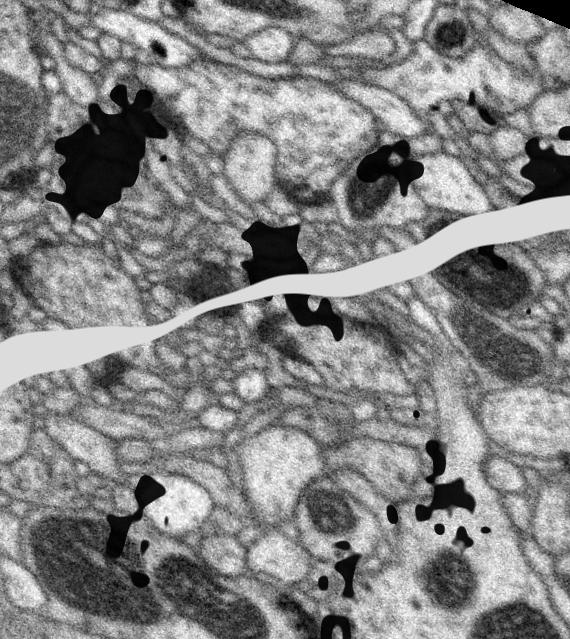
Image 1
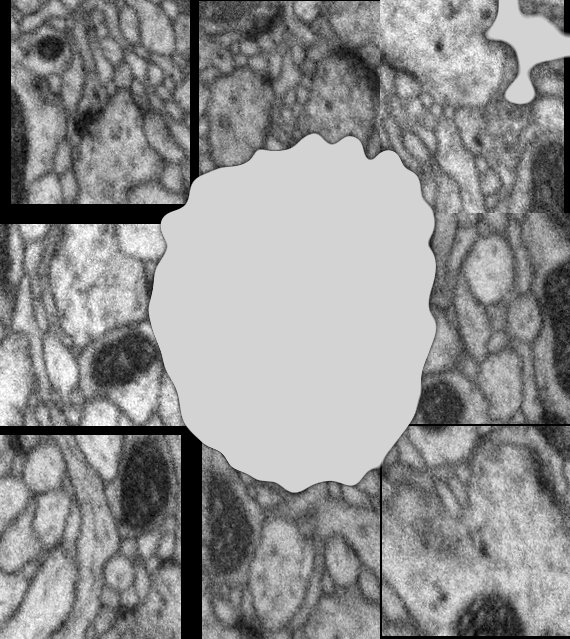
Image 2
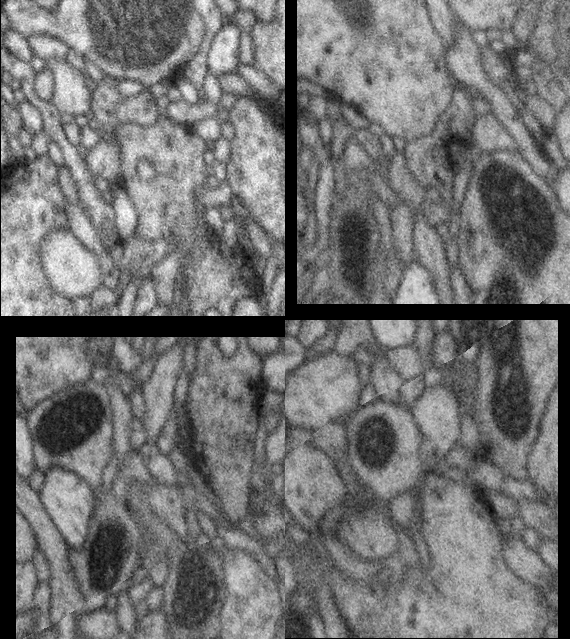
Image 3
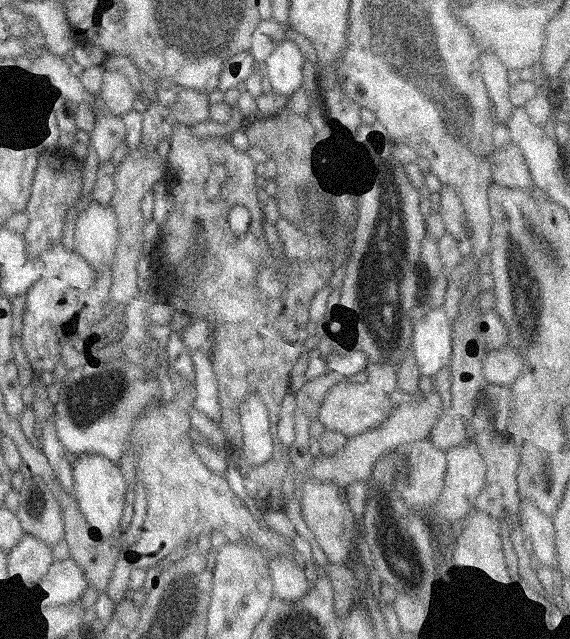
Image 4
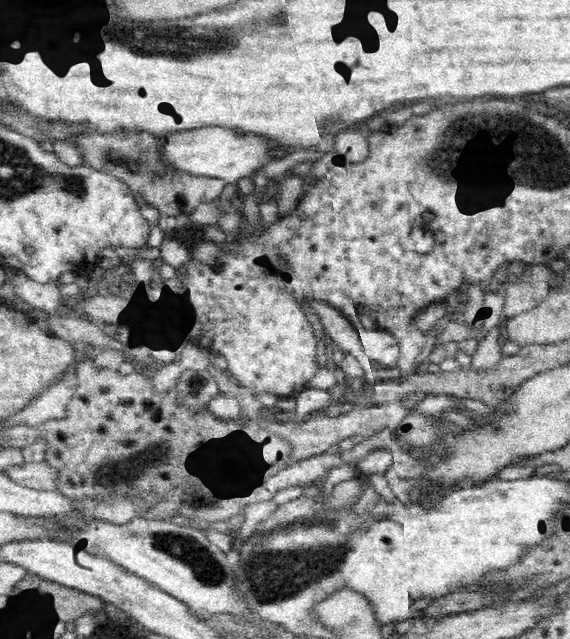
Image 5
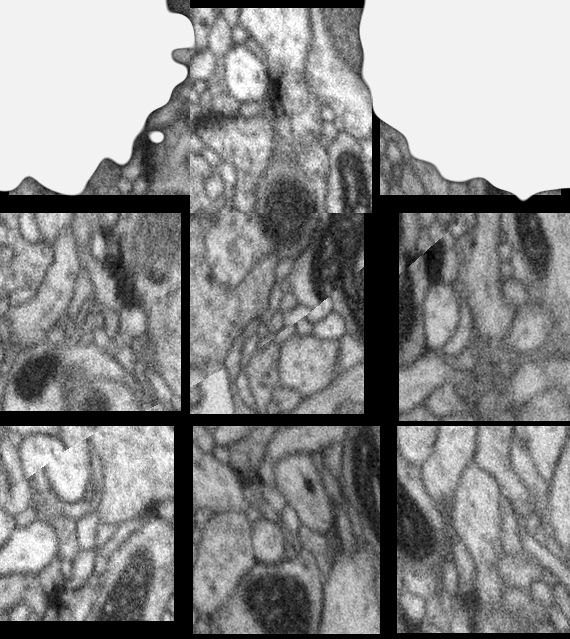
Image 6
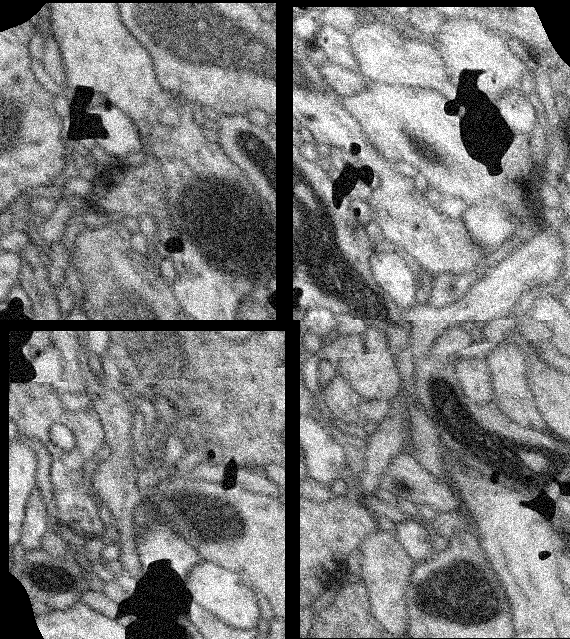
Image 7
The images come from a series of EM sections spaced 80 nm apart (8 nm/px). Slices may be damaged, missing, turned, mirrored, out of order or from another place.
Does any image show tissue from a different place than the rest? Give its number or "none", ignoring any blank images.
5

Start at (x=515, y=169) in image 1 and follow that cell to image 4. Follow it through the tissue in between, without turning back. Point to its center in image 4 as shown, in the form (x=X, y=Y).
(x=28, y=562)

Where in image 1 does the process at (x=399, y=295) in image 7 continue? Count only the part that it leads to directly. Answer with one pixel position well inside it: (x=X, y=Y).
(x=171, y=503)

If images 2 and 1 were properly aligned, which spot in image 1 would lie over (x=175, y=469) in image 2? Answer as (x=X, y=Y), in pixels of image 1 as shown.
(x=468, y=302)

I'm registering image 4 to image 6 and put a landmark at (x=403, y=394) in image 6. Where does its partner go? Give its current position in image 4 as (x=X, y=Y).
(x=408, y=431)

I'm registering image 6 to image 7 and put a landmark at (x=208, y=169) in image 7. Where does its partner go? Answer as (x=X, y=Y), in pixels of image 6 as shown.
(x=306, y=165)

